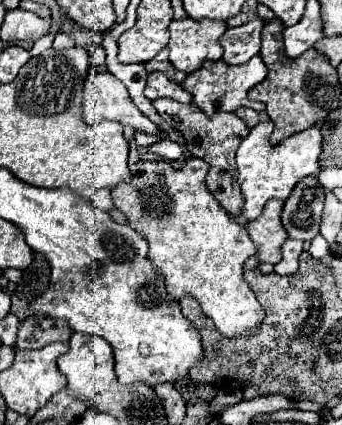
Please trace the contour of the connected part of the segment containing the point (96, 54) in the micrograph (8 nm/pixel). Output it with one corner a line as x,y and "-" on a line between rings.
92,44
86,48
88,54
94,61
102,68
102,70
107,70
105,65
106,53
102,46
97,44

